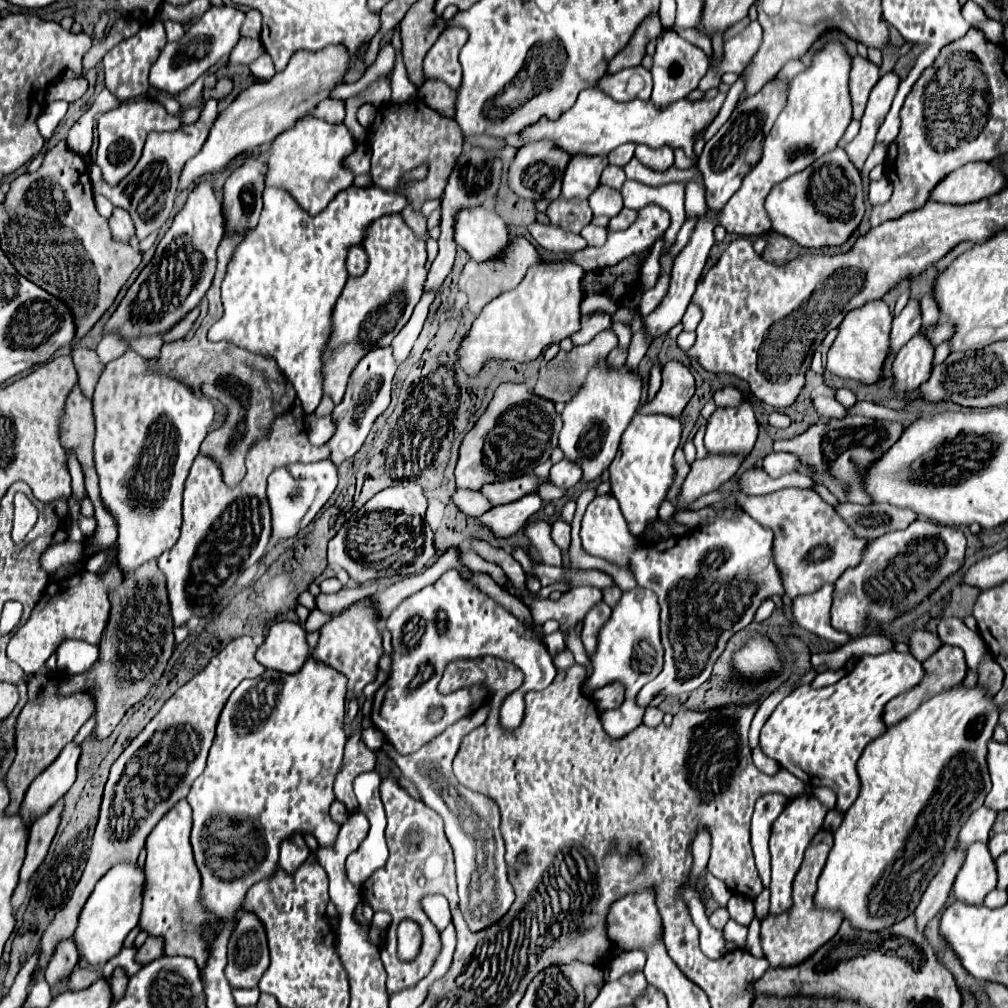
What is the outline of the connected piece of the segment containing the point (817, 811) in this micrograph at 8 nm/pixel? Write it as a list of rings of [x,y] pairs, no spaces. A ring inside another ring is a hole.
[[[807,793],[807,795],[791,799],[787,803],[787,807],[783,809],[783,813],[775,819],[775,823],[771,827],[771,841],[769,841],[771,867],[773,867],[773,879],[769,885],[769,889],[771,889],[771,913],[783,913],[791,907],[793,877],[795,877],[801,861],[803,861],[803,851],[807,849],[813,835],[821,829],[825,813],[827,813],[825,807],[813,795]]]

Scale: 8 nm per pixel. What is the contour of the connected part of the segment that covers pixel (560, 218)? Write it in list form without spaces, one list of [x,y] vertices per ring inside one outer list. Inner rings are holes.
[[[557,197],[549,203],[547,217],[551,219],[551,225],[561,227],[571,233],[579,233],[585,225],[591,223],[593,213],[591,213],[587,201]]]

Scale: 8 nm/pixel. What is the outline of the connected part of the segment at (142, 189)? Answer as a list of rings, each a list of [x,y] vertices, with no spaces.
[[[211,97],[211,99],[207,99],[207,103],[195,123],[191,123],[191,125],[183,123],[179,129],[167,131],[167,133],[149,133],[143,155],[141,155],[139,163],[135,165],[135,169],[117,187],[109,187],[107,183],[101,183],[95,189],[97,193],[105,195],[115,207],[123,207],[125,211],[131,213],[131,219],[137,229],[137,239],[145,239],[149,233],[157,231],[167,221],[167,217],[173,209],[179,173],[181,173],[183,165],[193,155],[197,155],[199,149],[203,147],[209,127],[213,123],[213,119],[217,117],[217,113],[219,113],[217,101]]]

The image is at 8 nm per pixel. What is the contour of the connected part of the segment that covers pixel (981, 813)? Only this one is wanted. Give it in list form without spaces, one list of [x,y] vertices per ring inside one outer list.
[[[981,807],[977,809],[969,819],[967,823],[963,825],[961,833],[959,833],[959,841],[957,841],[957,847],[963,847],[963,851],[967,851],[967,847],[975,841],[983,841],[987,843],[989,839],[989,831],[993,827],[993,821],[995,821],[995,811],[987,809],[987,807]]]

